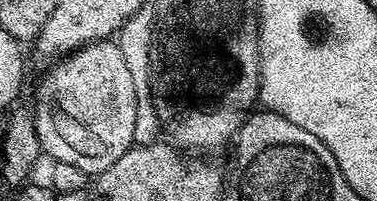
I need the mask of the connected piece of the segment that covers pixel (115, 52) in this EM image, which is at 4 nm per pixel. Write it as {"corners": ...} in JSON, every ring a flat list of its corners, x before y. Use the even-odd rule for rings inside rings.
{"corners":[[113,40,96,41,93,45,85,45,82,49,76,49,73,53,63,56,46,74,38,85,38,98,34,101,32,116,34,118,34,130,38,133,38,144,41,152,48,157,54,157,64,163,72,163,72,167,80,167,87,175,97,175,104,172,120,155,124,155,135,144,134,132,136,131,136,87,132,87,132,71,128,71,128,63,124,63,124,55,120,55,120,47]]}

